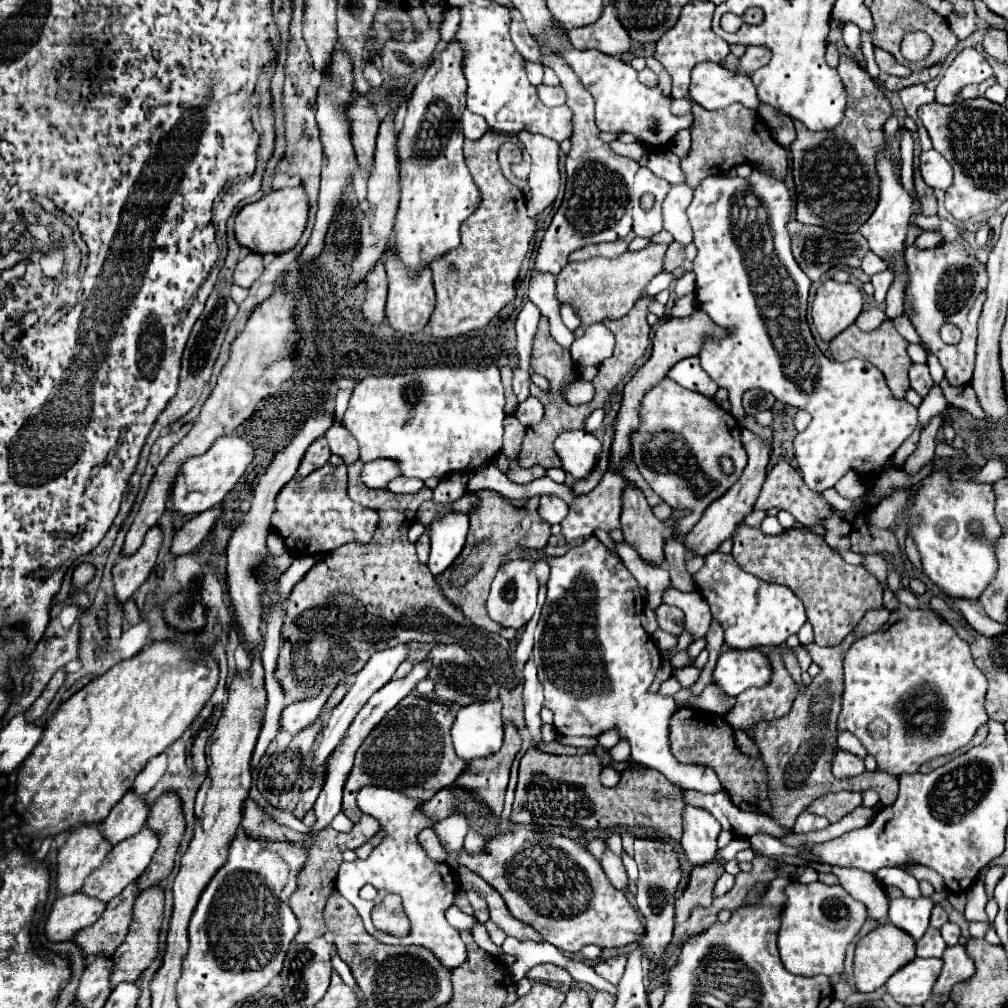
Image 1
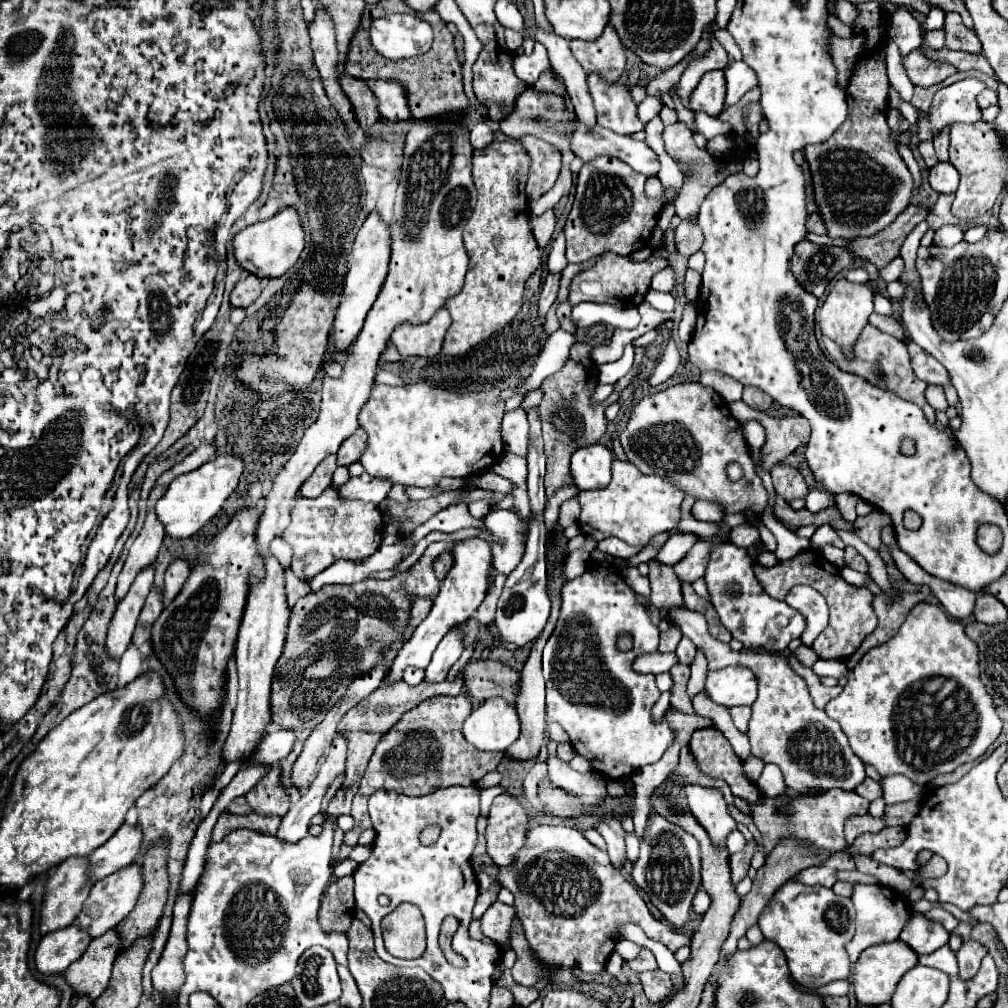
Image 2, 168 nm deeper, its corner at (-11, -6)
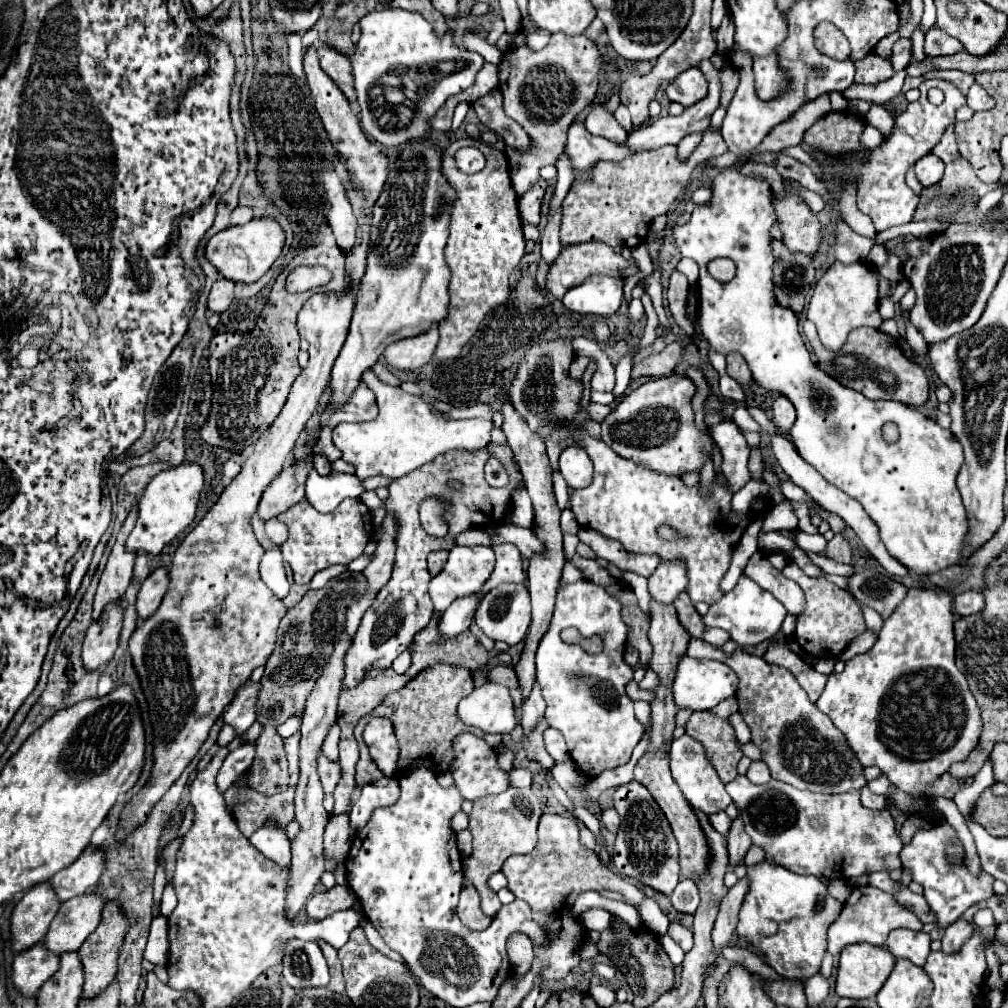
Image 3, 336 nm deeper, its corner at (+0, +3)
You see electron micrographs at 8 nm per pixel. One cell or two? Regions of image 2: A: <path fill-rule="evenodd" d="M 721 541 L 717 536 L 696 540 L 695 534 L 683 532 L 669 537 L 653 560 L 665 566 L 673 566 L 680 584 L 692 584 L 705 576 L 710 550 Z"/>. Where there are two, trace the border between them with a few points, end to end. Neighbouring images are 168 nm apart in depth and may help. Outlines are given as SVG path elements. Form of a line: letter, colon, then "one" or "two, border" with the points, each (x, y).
A: two, border (697, 540), (680, 560), (672, 565)

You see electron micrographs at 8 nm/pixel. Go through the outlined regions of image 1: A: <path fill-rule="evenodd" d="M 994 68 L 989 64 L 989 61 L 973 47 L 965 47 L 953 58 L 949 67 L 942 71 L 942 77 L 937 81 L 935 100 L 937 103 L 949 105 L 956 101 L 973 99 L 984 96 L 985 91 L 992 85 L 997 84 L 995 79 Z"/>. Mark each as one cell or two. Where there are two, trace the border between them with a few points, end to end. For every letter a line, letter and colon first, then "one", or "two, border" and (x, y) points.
A: two, border (992, 77), (990, 76), (980, 82), (967, 84), (959, 92), (961, 98)

